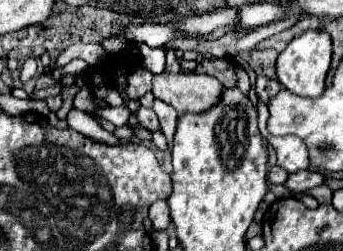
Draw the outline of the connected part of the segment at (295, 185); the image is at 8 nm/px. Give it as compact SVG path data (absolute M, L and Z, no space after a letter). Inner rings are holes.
M311 169L291 173L285 183L285 187L291 191L307 191L319 185L325 185L325 175L321 175L319 171L311 171Z

